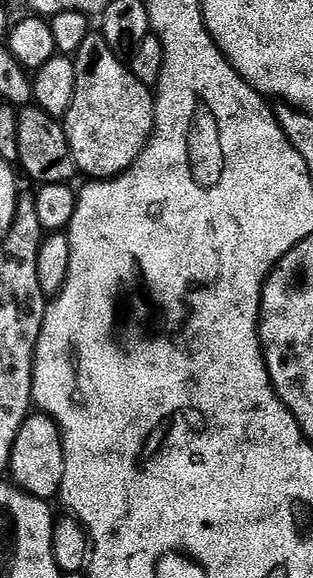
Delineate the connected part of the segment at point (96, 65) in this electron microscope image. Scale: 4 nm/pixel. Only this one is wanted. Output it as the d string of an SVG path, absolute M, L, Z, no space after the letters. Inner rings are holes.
M89 31L86 42L82 42L82 46L78 46L75 57L76 61L76 81L74 82L74 102L70 102L70 110L67 116L63 117L62 123L64 131L68 134L68 145L72 151L72 160L81 173L84 172L93 181L110 180L113 176L120 176L126 171L133 162L142 154L142 150L148 145L148 139L152 136L152 128L156 124L156 101L154 99L153 89L148 88L142 82L138 82L138 78L134 78L131 67L115 52L110 50L110 46L105 42L103 35L99 31Z

